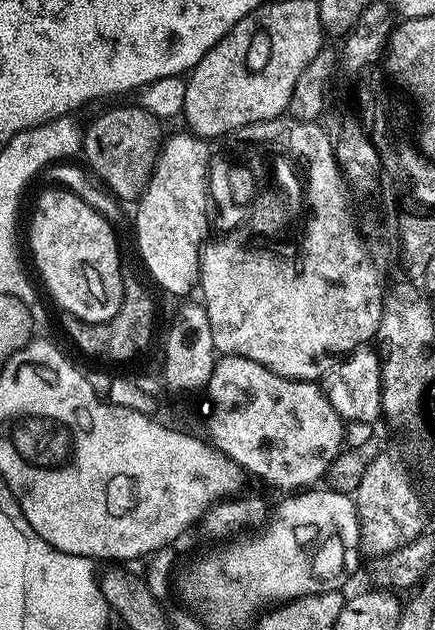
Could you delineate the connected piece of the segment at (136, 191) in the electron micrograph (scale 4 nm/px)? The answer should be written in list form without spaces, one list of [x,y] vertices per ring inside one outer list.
[[[147,106],[112,107],[104,111],[82,135],[82,159],[120,199],[139,200],[152,180],[162,148],[166,142],[165,124]]]

